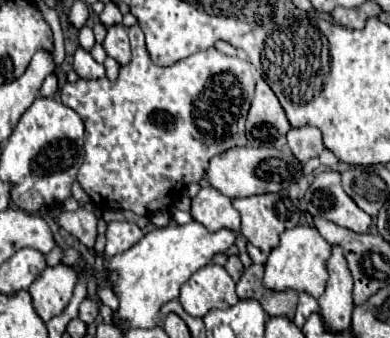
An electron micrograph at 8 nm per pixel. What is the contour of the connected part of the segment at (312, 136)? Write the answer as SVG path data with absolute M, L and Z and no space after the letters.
M303 126L303 128L291 128L287 134L287 144L295 158L299 162L307 162L311 158L317 158L325 146L321 140L321 132L315 126Z

